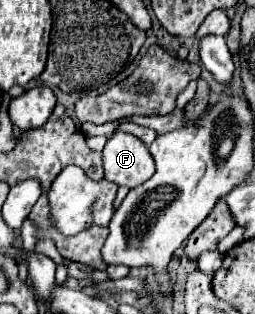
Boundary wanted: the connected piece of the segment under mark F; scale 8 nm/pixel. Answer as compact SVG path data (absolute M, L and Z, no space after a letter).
M116 132L102 150L104 178L126 188L136 188L154 174L148 146L126 132Z

